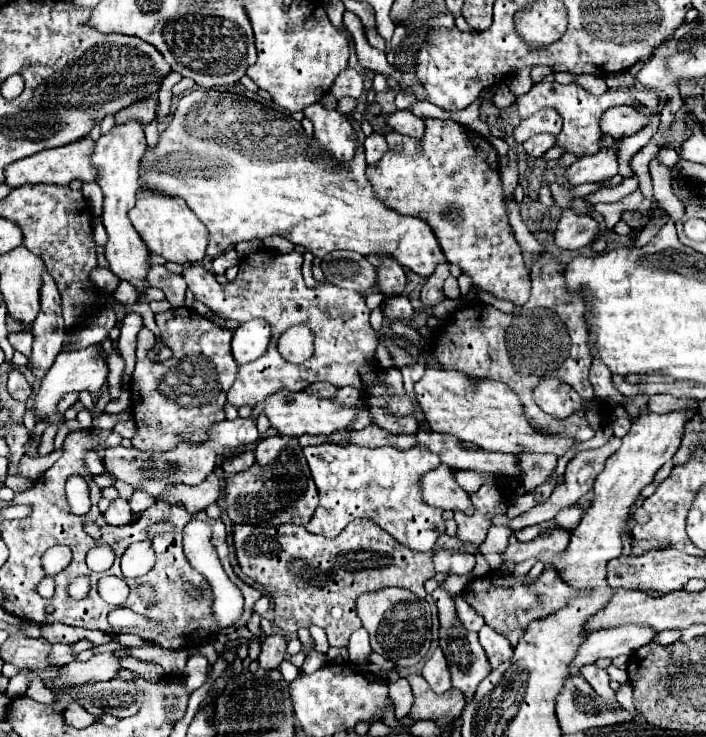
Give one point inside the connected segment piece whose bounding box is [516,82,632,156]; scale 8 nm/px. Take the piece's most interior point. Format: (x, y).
(580, 110)

